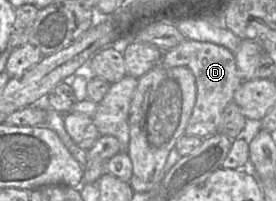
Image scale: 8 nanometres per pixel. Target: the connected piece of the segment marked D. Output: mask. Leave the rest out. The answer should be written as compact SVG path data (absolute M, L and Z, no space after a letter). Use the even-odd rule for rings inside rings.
M185 39L176 47L164 52L160 64L164 68L187 67L195 77L196 101L185 134L202 139L217 134L223 111L233 102L234 94L243 82L237 70L234 53L210 42Z

